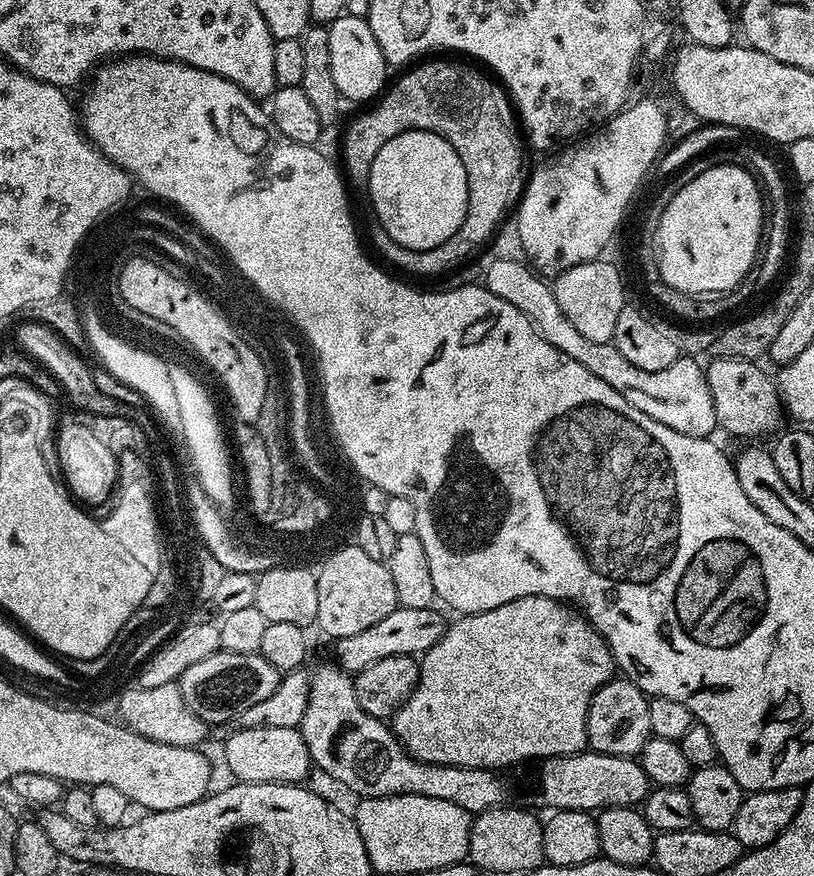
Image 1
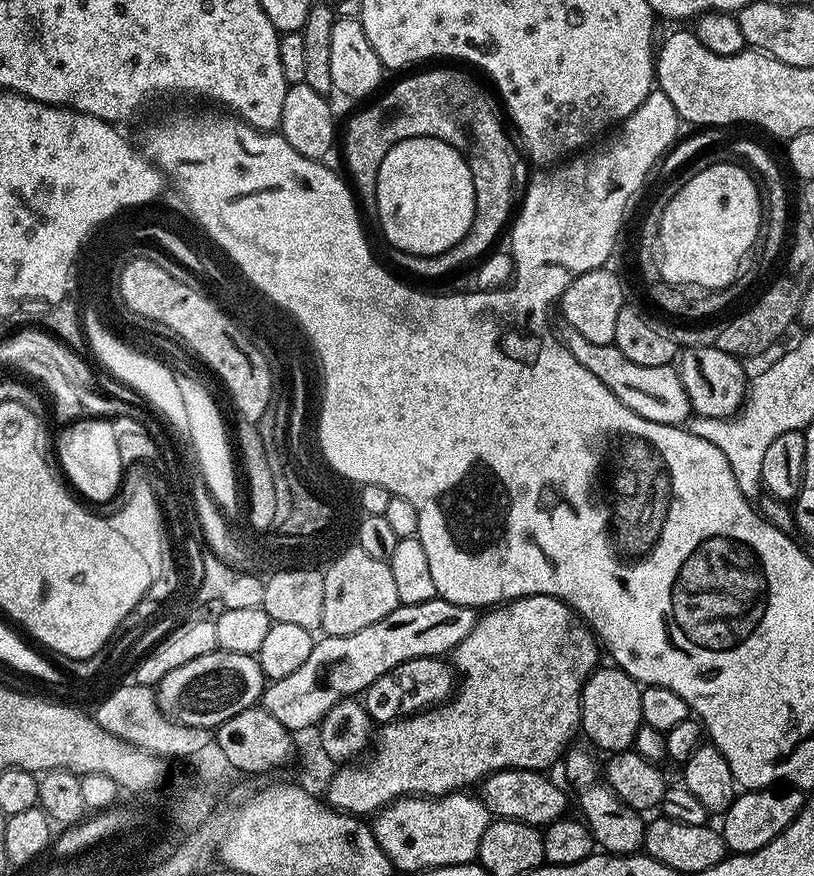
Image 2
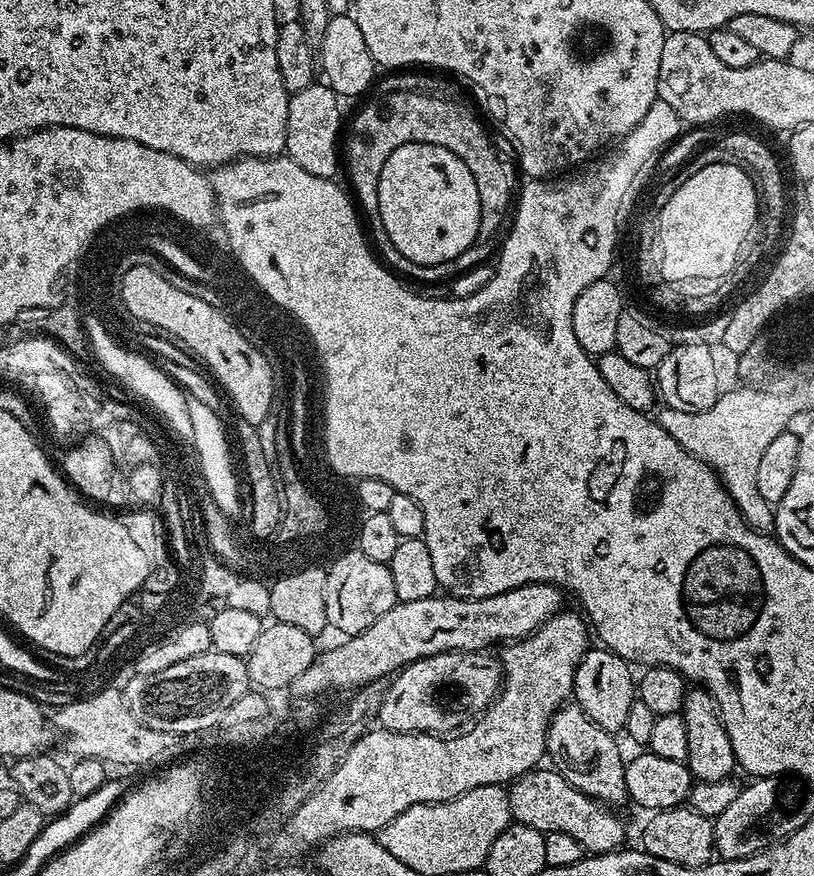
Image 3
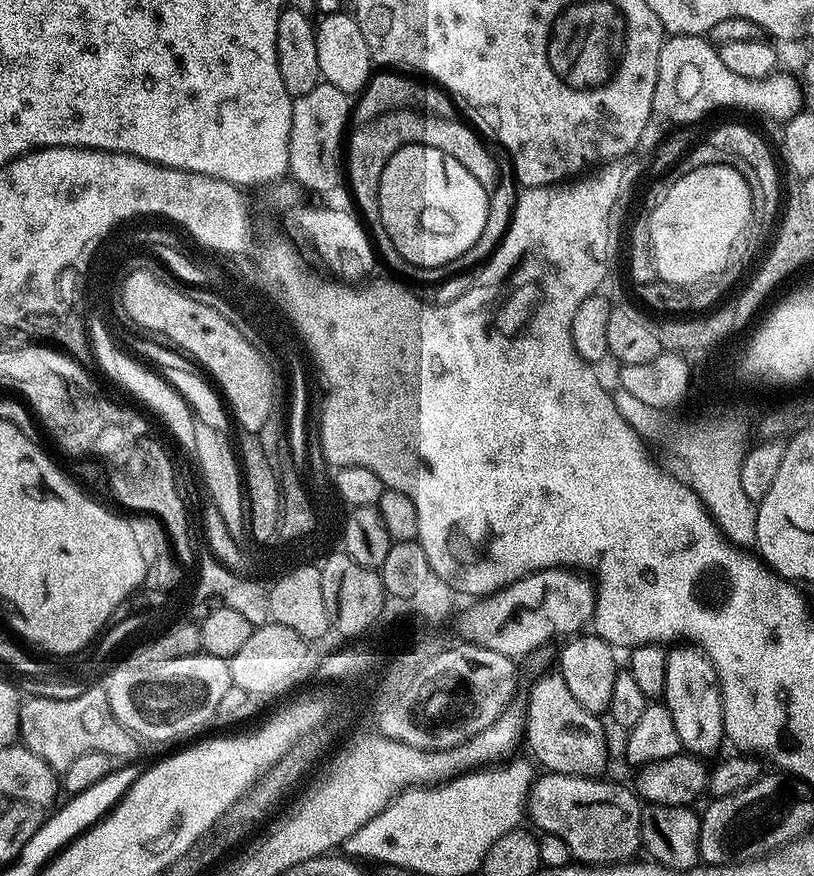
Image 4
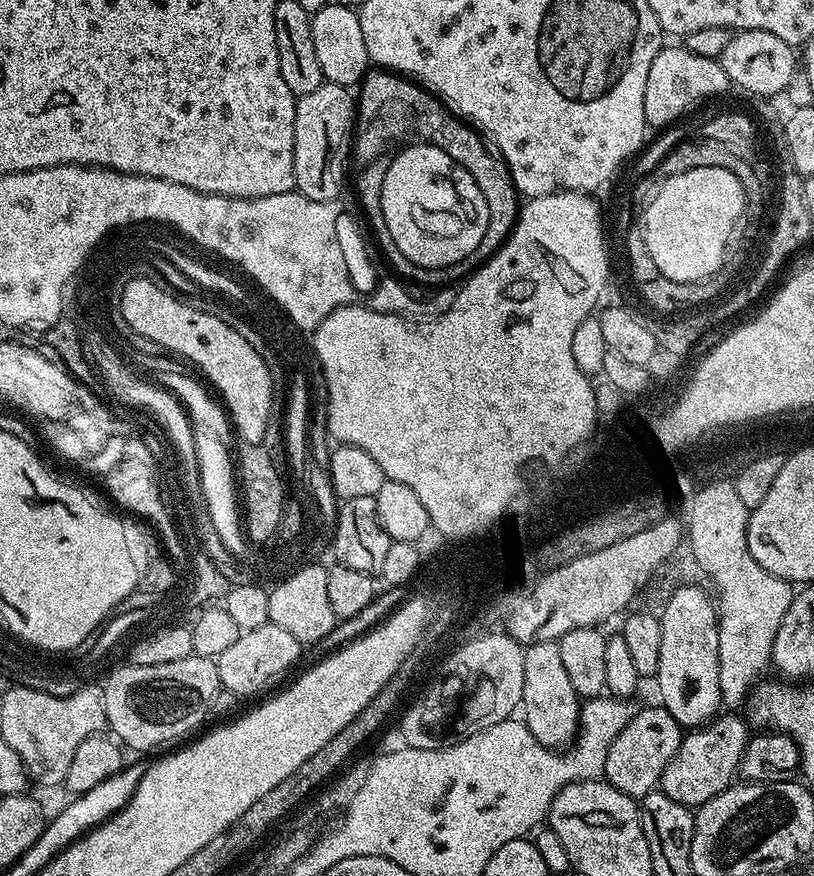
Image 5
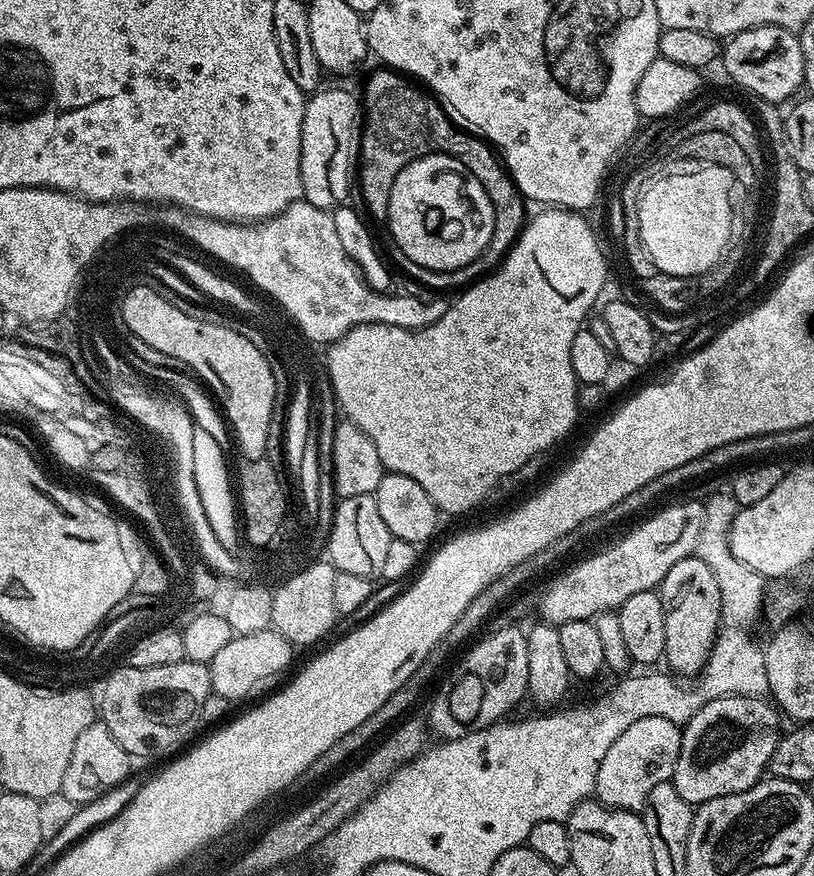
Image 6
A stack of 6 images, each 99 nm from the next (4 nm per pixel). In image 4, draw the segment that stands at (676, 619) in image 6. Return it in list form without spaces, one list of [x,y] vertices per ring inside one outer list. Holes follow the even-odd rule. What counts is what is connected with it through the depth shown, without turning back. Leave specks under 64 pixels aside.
[[[699,647],[676,648],[668,652],[666,662],[666,686],[662,702],[672,711],[674,727],[678,730],[680,747],[685,753],[701,758],[708,758],[711,752],[720,748],[720,743],[725,743],[724,734],[724,699],[720,693],[720,681],[716,678],[716,668],[712,661],[704,654]]]

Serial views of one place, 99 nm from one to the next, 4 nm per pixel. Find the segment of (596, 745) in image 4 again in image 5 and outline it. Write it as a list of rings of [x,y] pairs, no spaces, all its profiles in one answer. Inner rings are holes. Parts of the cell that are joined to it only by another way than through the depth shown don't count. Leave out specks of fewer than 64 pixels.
[[[537,640],[524,650],[524,699],[522,719],[530,734],[538,738],[542,746],[564,750],[575,741],[580,731],[580,706],[582,698],[574,690],[566,666],[562,662],[562,650],[555,640]]]

